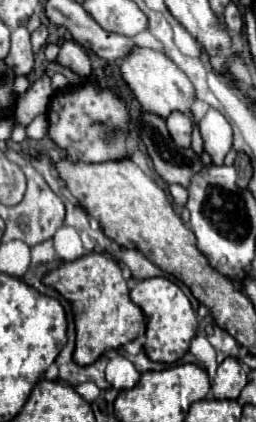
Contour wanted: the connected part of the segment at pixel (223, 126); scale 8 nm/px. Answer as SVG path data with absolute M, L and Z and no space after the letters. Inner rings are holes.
M209 108L209 112L199 122L199 130L205 142L205 152L213 158L217 166L223 165L225 154L233 146L233 130L227 118L219 110Z

